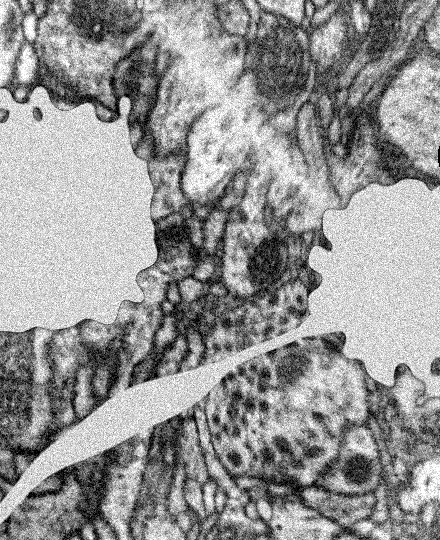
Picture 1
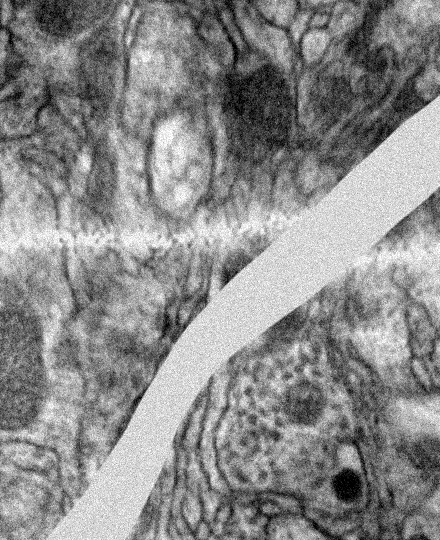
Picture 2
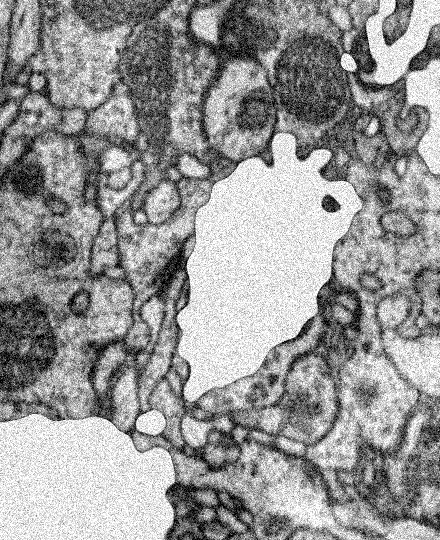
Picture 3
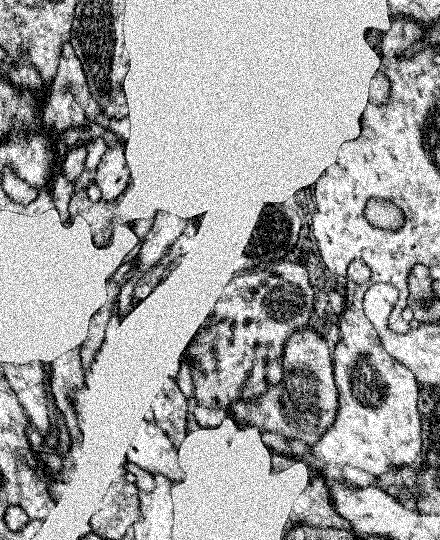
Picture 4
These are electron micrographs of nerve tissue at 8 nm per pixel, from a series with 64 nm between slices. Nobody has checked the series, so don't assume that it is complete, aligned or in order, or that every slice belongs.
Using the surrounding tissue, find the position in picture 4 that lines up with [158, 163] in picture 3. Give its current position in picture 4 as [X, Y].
[111, 132]

